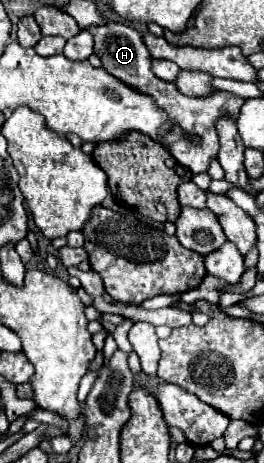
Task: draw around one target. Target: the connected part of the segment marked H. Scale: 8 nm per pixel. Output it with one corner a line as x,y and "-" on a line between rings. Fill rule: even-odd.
110,21
108,25
96,27
96,29
88,29
94,35
94,53
102,59
104,69
114,75
116,79
120,79
122,83
126,83
128,87
152,97
156,101
156,105
160,109
164,109
168,113
168,121
160,127
160,133
166,135
168,131
172,131
172,127
180,127
182,131
188,133
190,139
178,139
176,143
170,145
170,153
182,163
186,165
194,175
196,173
204,173
210,167
210,161
218,157
218,133
216,133
216,121
222,115
228,115
232,119
238,119
240,107
244,105
244,97
238,97
230,91
214,91
206,97
188,97
182,95
178,91
178,87
174,83
168,83
160,77
156,77
152,73
152,59
150,53
140,37
140,33
128,25
122,23
114,23

